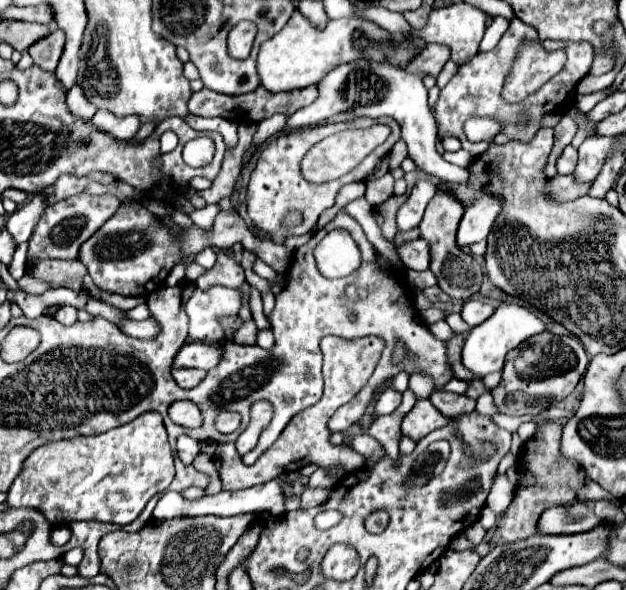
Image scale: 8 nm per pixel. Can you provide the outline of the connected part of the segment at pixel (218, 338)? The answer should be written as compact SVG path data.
M213 286L209 290L195 290L193 296L187 302L187 314L189 314L189 336L193 340L201 342L223 342L225 340L225 328L221 326L221 318L237 316L241 308L241 296L239 290L229 290L225 286Z

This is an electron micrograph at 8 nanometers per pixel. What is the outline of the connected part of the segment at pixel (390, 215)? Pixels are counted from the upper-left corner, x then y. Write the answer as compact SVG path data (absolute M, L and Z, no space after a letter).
M406 194L391 196L379 208L373 208L373 216L375 216L375 220L377 220L377 224L379 224L385 240L389 240L389 236L395 234L395 212L399 210L399 206L405 201Z

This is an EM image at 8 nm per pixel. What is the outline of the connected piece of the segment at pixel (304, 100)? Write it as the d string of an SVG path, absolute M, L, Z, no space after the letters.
M307 86L301 90L291 90L291 92L267 92L265 88L257 88L253 92L241 94L241 96L225 96L225 94L217 94L209 88L201 88L199 92L193 92L191 100L189 100L189 112L197 114L197 116L221 116L227 120L237 120L237 122L261 122L273 114L293 114L299 108L309 106L313 100L317 98L317 86Z

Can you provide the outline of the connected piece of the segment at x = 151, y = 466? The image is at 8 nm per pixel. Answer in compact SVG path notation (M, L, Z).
M145 412L133 422L111 428L103 434L75 436L71 440L49 442L37 448L25 460L21 474L13 480L5 504L9 508L35 508L47 518L47 522L51 522L51 526L67 526L67 522L77 520L129 524L141 514L141 510L155 494L165 492L169 488L173 476L175 476L173 452L167 440L163 420L157 412Z

